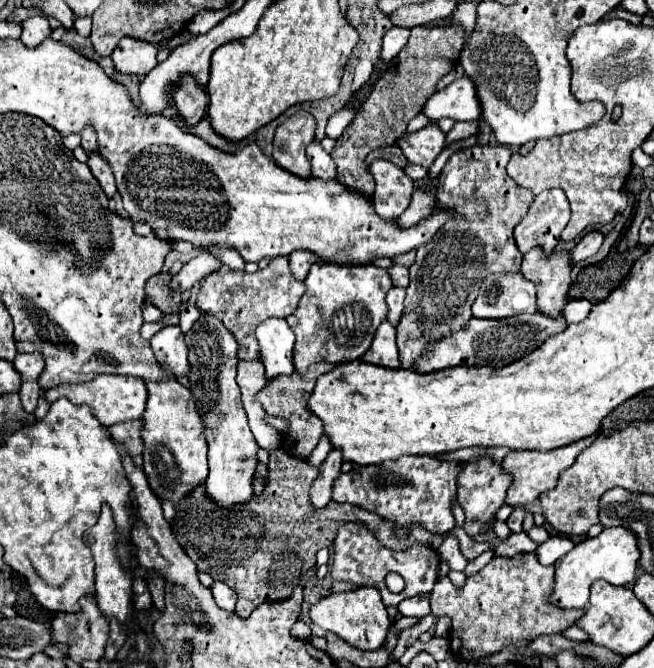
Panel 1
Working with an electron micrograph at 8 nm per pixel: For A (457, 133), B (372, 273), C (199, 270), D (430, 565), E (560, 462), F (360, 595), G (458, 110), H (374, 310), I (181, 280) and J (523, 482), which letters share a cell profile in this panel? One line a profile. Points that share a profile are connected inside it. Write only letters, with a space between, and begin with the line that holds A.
A
B H
C I
D
E J
F
G

